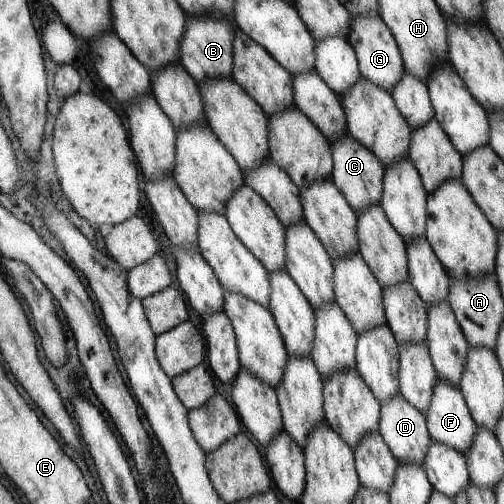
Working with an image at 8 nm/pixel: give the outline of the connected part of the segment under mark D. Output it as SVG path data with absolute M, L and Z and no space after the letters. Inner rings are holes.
M400 392L395 397L380 404L382 404L382 415L380 415L377 432L387 441L388 446L390 446L398 461L423 466L424 459L427 458L427 452L432 442L425 414L410 404Z

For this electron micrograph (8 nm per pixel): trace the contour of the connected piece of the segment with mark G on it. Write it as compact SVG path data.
M379 14L352 16L351 31L347 40L355 47L355 53L359 61L359 71L364 78L388 90L391 94L393 88L400 82L406 72L406 65L398 41Z

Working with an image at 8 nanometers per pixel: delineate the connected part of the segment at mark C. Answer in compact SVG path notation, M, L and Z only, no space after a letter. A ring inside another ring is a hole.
M345 135L339 141L332 143L331 155L334 157L334 171L332 171L331 180L347 197L356 213L364 211L366 207L381 204L383 176L386 174L386 168L370 149L360 144L360 141Z

